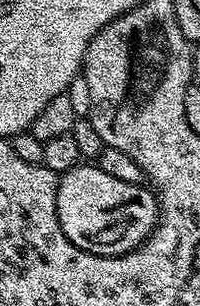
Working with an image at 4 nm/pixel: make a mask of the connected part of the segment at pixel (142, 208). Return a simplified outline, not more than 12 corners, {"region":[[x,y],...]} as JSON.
{"region":[[79,165],[59,178],[64,237],[126,255],[160,218],[149,186]]}

